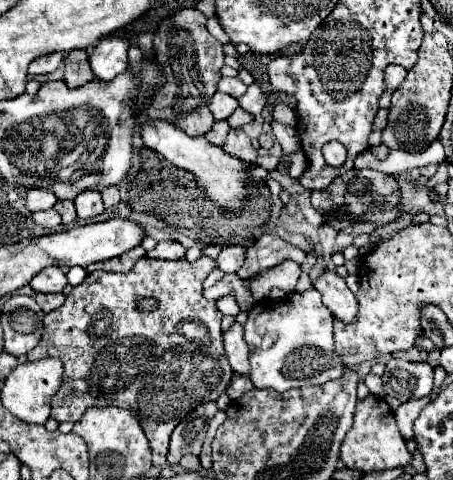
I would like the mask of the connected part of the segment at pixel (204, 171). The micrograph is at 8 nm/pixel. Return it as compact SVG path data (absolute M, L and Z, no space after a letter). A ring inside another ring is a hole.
M146 120L140 134L142 134L142 142L144 142L146 148L150 148L154 152L160 152L174 166L190 170L192 174L196 174L196 180L198 180L200 188L210 196L210 200L214 200L218 206L222 206L226 210L232 210L232 214L238 214L242 204L248 200L246 198L246 192L248 192L246 182L252 180L252 182L260 184L262 182L260 178L268 176L268 170L228 156L222 148L212 146L204 136L190 138L188 134L180 132L176 126L172 126L166 120ZM248 168L250 168L250 172L248 172Z

